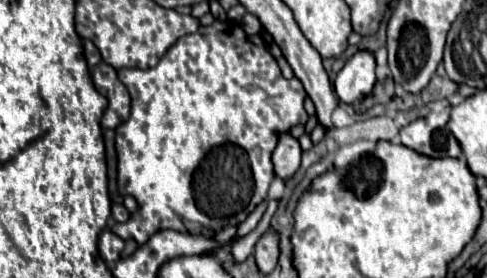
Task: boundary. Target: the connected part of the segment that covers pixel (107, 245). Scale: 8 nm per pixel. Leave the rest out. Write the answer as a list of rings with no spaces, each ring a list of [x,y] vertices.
[[[105,229],[105,231],[99,235],[98,239],[99,256],[104,261],[117,261],[123,245],[125,245],[125,243],[123,243],[117,235],[113,235],[111,231]]]

